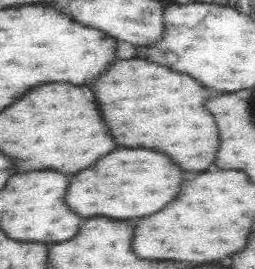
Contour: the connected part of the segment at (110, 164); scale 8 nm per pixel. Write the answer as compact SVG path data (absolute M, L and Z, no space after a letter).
M116 148L110 154L102 156L98 162L80 170L68 178L64 192L64 204L78 218L96 218L106 216L112 220L130 220L142 218L146 214L158 212L174 194L180 184L178 168L152 150L122 150Z

